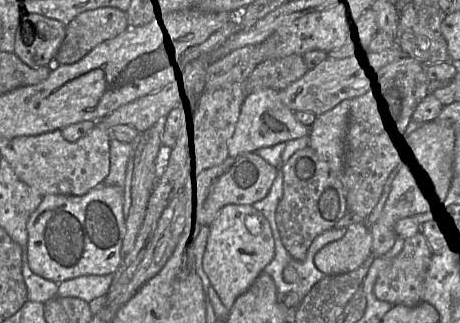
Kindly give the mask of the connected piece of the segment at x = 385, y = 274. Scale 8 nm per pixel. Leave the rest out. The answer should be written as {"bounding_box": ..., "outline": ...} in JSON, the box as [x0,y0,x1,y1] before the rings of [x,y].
{"bounding_box":[373,233,431,306],"outline":[[[419,233],[404,239],[402,250],[379,273],[373,288],[374,295],[392,305],[415,306],[420,303],[431,255]]]}

